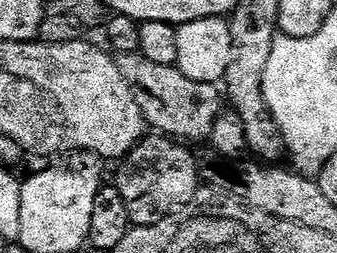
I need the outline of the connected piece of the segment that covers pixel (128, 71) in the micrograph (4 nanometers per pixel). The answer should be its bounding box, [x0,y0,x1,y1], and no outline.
[118,54,222,141]

